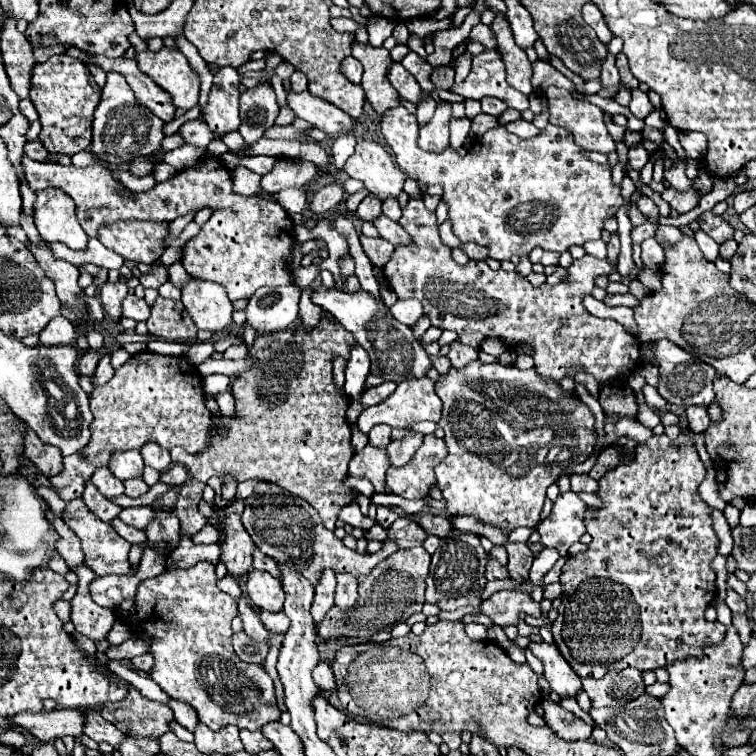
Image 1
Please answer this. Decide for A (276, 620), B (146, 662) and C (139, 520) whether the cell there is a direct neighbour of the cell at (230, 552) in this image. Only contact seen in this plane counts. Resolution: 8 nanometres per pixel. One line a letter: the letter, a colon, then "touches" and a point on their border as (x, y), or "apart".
A: apart
B: apart
C: apart

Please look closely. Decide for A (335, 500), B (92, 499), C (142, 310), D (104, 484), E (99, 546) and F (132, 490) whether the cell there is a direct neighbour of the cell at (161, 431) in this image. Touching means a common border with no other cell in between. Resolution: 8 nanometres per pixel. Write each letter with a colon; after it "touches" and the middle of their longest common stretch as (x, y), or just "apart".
A: touches (203, 449)
B: touches (85, 488)
C: apart
D: touches (97, 468)
E: touches (74, 498)
F: apart

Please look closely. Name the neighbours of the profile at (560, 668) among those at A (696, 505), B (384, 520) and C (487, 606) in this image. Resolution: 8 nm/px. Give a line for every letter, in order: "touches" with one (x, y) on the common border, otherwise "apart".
A: touches (566, 661)
B: apart
C: apart

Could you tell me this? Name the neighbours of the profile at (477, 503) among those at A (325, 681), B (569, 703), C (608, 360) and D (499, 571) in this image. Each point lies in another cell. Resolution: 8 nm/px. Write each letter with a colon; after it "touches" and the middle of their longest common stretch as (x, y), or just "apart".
A: apart
B: apart
C: touches (545, 377)
D: apart

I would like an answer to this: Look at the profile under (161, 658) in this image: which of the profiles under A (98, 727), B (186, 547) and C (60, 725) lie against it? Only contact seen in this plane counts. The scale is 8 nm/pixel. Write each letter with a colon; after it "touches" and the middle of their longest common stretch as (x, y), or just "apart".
A: apart
B: touches (192, 564)
C: apart

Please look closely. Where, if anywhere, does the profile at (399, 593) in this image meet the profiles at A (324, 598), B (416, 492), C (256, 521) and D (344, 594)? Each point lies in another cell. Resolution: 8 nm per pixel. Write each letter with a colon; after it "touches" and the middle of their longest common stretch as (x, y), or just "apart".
A: touches (324, 616)
B: apart
C: touches (379, 562)
D: touches (355, 601)

